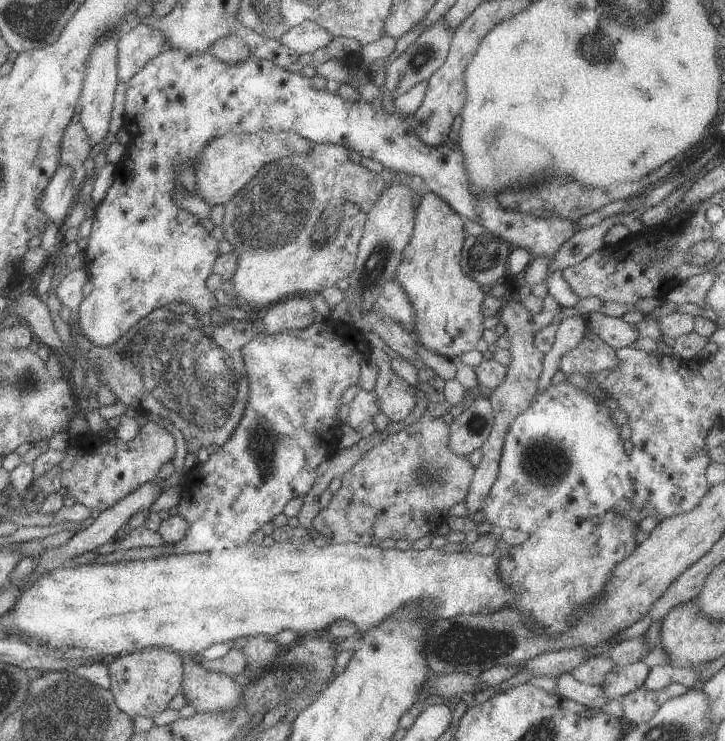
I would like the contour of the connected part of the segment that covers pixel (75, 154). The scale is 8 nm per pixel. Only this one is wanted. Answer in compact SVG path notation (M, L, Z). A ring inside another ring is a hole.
M81 121L71 122L64 131L61 142L60 165L70 165L75 170L73 187L88 177L89 172L84 169L84 161L89 157L91 144L86 129Z

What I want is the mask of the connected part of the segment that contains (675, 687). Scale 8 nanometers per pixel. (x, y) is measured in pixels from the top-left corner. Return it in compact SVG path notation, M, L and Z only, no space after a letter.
M680 683L669 684L659 691L648 691L642 686L620 696L618 700L623 707L623 717L639 725L648 722L664 702L683 695L688 690Z

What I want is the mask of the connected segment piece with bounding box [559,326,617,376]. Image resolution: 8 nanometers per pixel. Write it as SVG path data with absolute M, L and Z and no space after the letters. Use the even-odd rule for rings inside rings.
M587 326L587 331L578 346L561 358L559 369L566 375L594 374L617 367L616 350L605 343L596 331Z

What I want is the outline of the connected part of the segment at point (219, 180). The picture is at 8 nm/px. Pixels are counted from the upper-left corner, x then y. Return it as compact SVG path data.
M260 131L256 134L227 134L212 139L194 164L200 198L211 207L228 204L234 194L248 184L258 171L268 163L291 157L307 155L313 149L311 140L290 131Z

